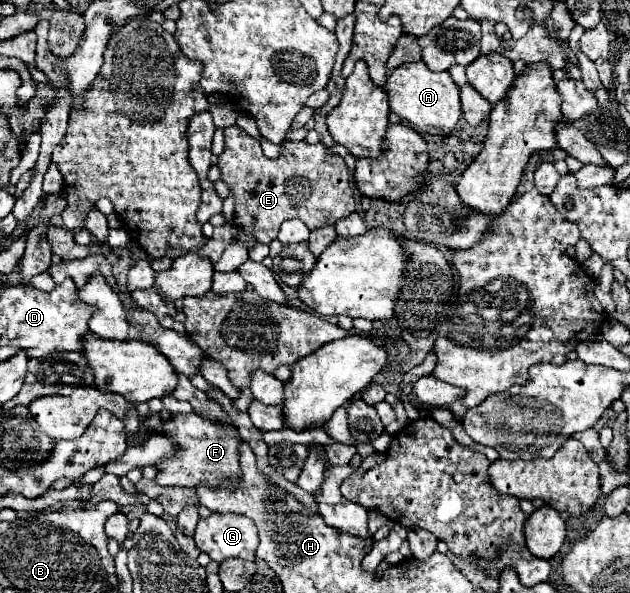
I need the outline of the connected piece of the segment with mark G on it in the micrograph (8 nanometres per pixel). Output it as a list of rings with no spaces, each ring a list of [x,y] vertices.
[[[212,513],[210,517],[198,521],[194,541],[196,547],[208,553],[216,563],[222,563],[230,557],[254,561],[258,529],[254,527],[252,519],[246,519],[244,515]]]

